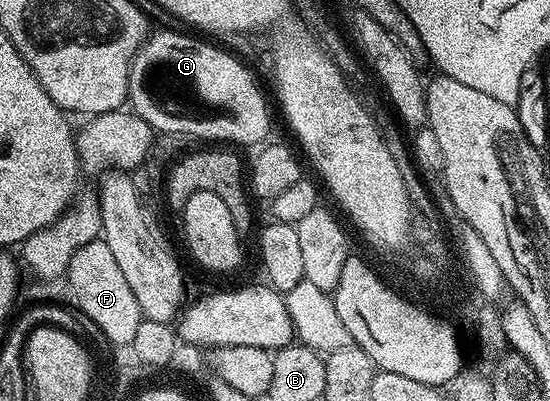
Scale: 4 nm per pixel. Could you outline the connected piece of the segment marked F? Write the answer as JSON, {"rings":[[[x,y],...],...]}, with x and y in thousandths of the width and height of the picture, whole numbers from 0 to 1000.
{"rings":[[[187,596],[158,606],[136,636],[129,636],[122,703],[125,731],[140,758],[138,778],[156,803],[164,800],[205,860],[240,863],[245,825],[260,798],[253,756],[245,756],[245,733],[231,706],[216,656],[202,638],[202,616]]]}

